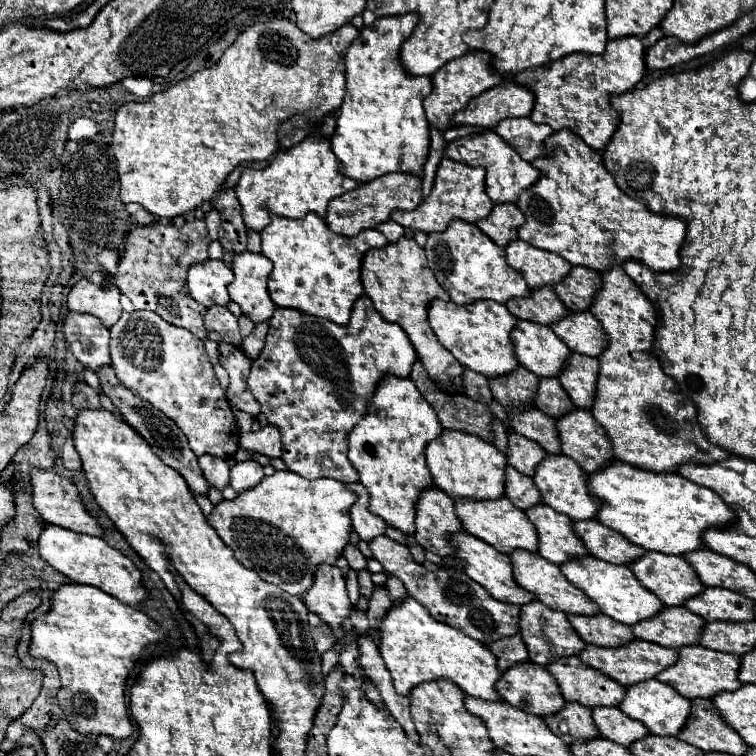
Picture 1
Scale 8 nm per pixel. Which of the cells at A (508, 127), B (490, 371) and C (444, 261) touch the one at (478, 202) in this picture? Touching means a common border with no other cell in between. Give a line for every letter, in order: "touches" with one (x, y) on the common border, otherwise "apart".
A: apart
B: apart
C: touches (450, 223)

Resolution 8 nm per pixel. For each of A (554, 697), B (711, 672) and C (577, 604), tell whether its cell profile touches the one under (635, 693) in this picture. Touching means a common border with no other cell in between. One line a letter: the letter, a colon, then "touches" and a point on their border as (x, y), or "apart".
A: apart
B: touches (673, 688)
C: apart

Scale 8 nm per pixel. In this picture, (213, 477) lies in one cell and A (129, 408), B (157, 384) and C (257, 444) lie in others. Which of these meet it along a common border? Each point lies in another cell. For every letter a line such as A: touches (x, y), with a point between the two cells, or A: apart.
A: touches (202, 472)
B: touches (212, 455)
C: apart

